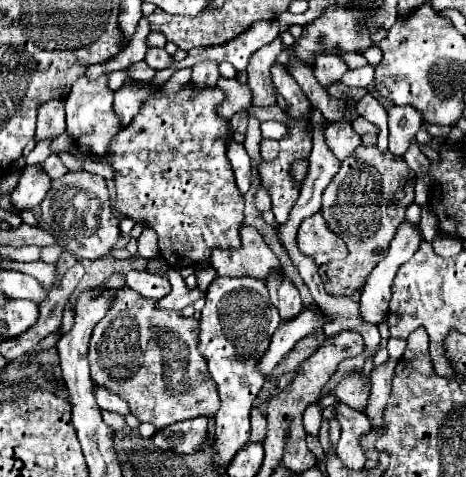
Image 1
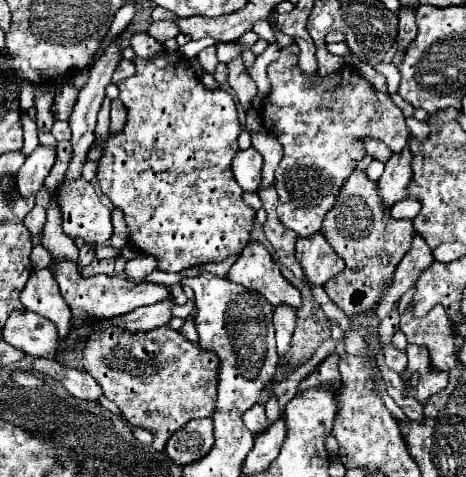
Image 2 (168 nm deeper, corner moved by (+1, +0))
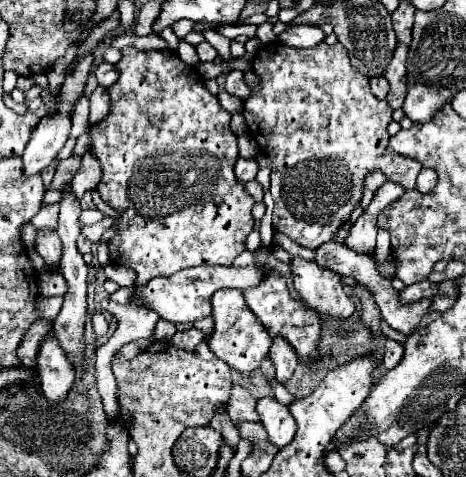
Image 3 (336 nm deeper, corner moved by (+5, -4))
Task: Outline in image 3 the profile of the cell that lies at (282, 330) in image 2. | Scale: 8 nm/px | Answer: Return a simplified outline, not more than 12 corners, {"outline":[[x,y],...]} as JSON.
{"outline":[[273,339],[269,359],[277,381],[285,383],[297,365],[297,353],[285,339]]}

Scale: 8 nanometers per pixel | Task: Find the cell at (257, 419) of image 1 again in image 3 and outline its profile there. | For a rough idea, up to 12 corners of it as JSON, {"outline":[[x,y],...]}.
{"outline":[[233,385],[227,403],[233,425],[257,423],[257,399]]}

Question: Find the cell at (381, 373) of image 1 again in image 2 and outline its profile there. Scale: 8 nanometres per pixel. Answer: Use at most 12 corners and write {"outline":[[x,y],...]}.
{"outline":[[387,345],[383,349],[385,363],[397,373],[405,371],[405,351]]}

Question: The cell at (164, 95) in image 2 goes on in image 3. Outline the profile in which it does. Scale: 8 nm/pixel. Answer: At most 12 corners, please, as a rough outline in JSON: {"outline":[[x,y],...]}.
{"outline":[[125,47],[91,127],[111,263],[229,267],[255,203],[231,113]]}

